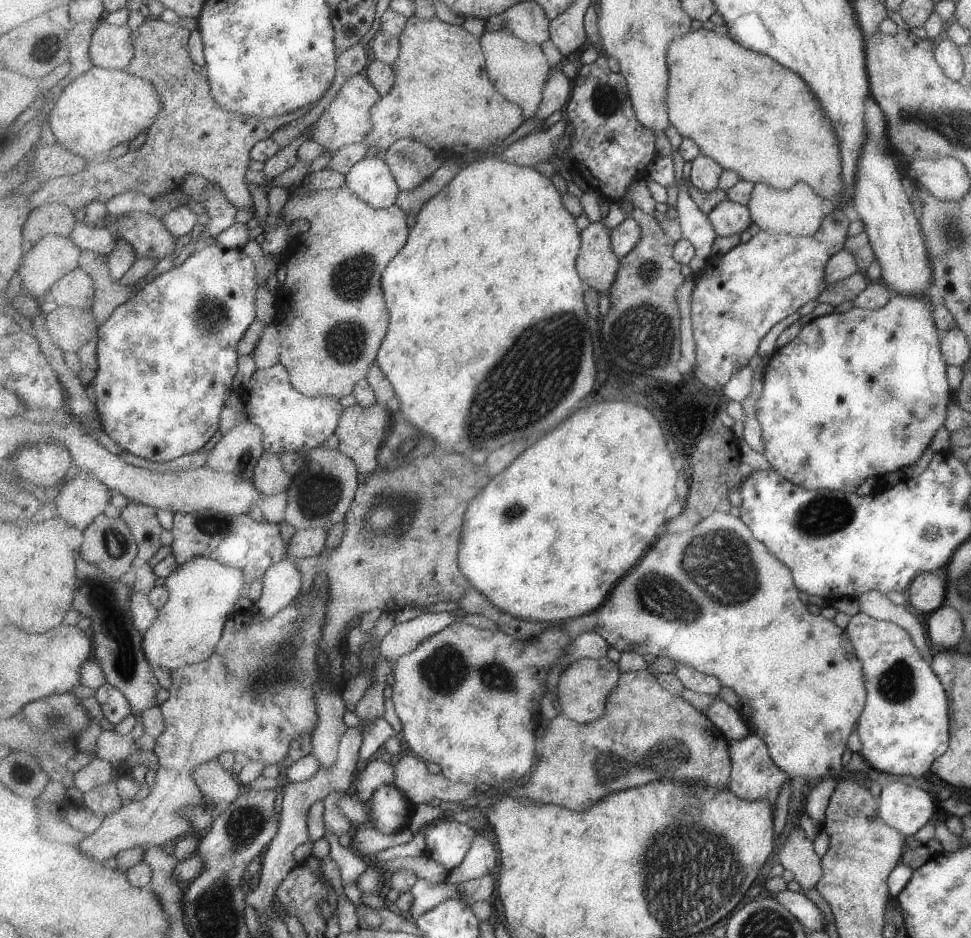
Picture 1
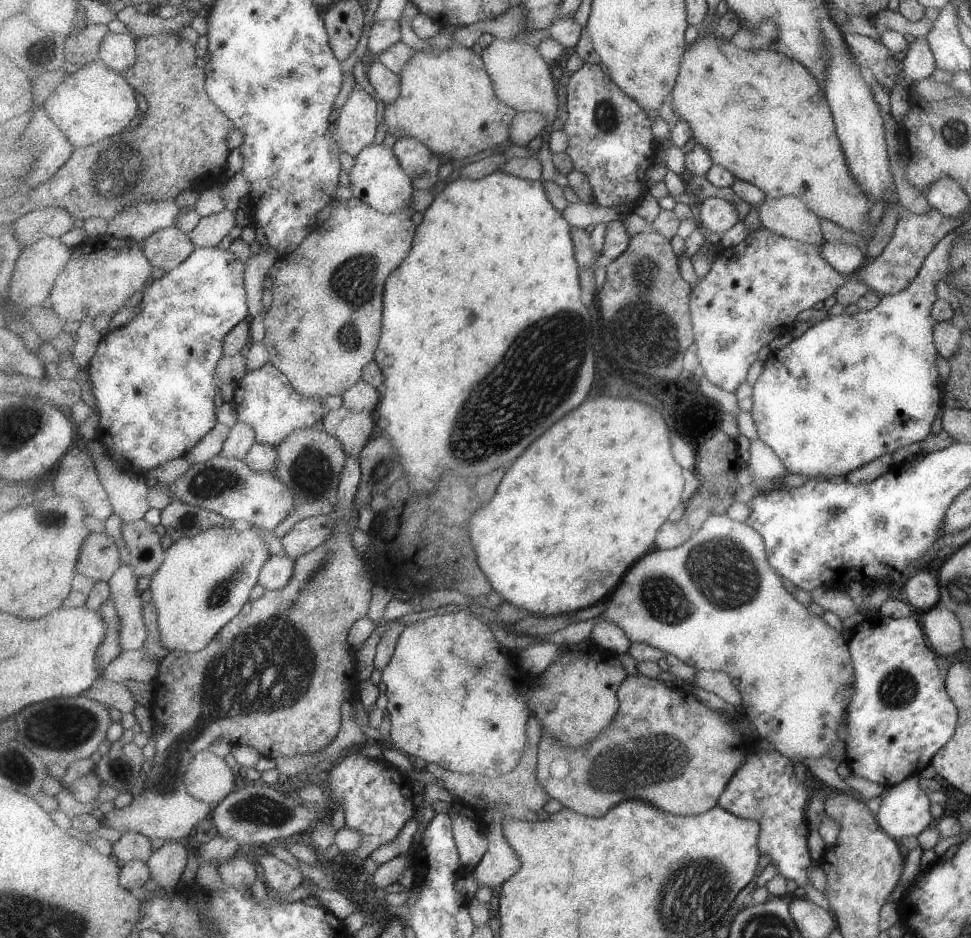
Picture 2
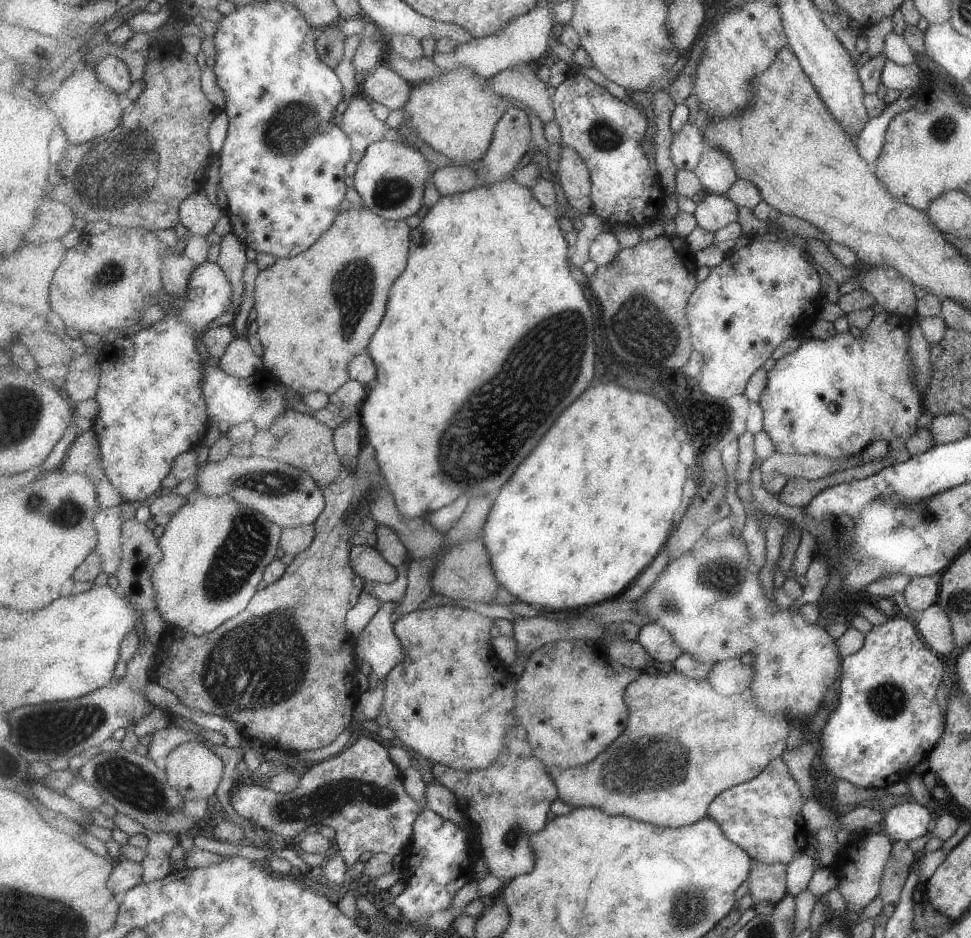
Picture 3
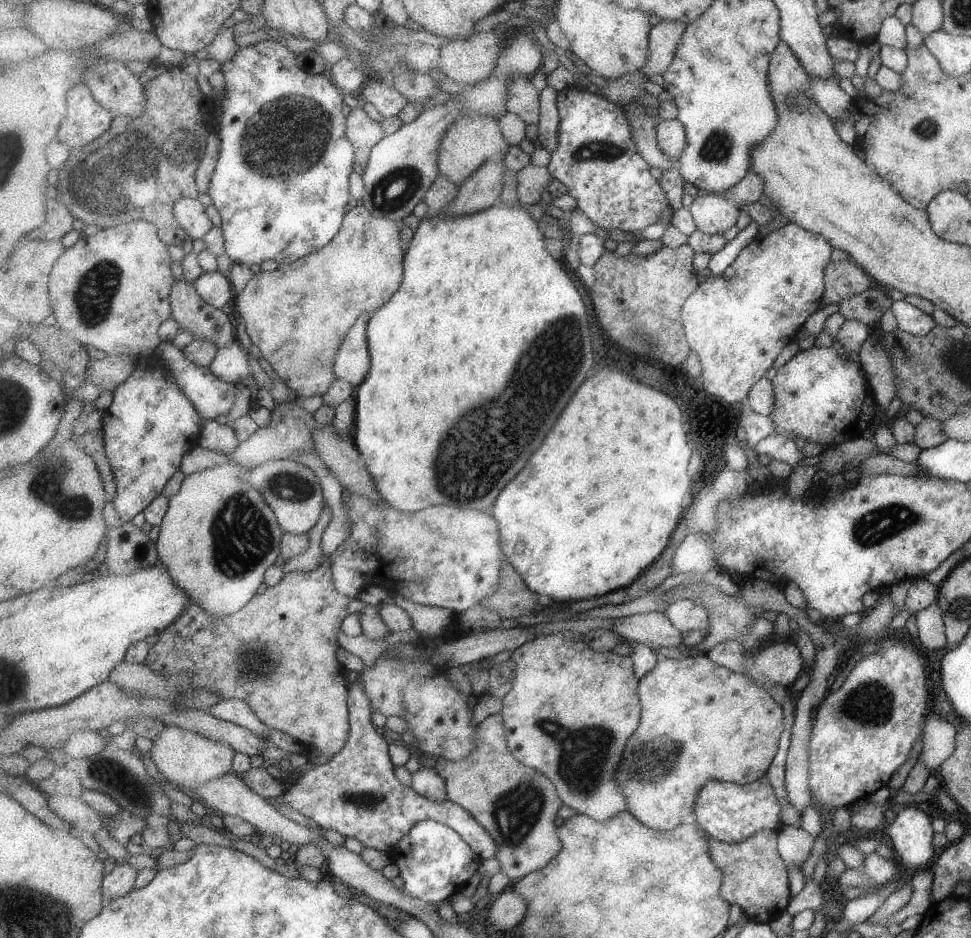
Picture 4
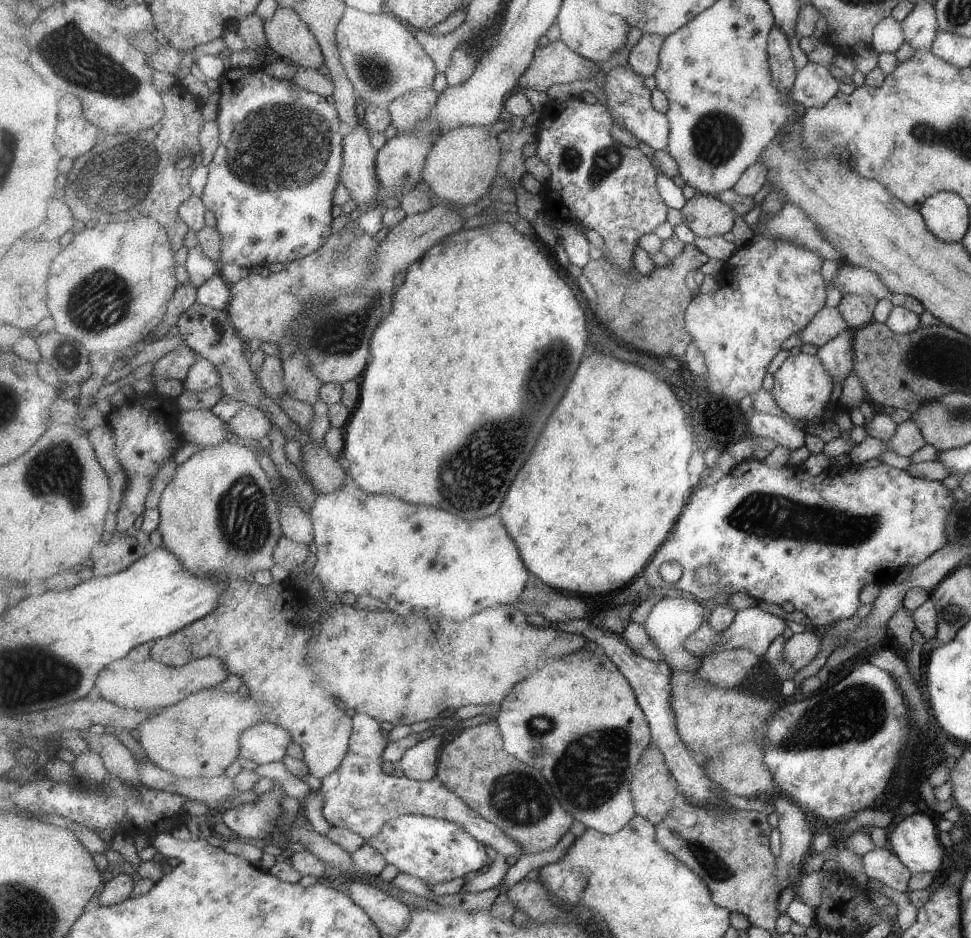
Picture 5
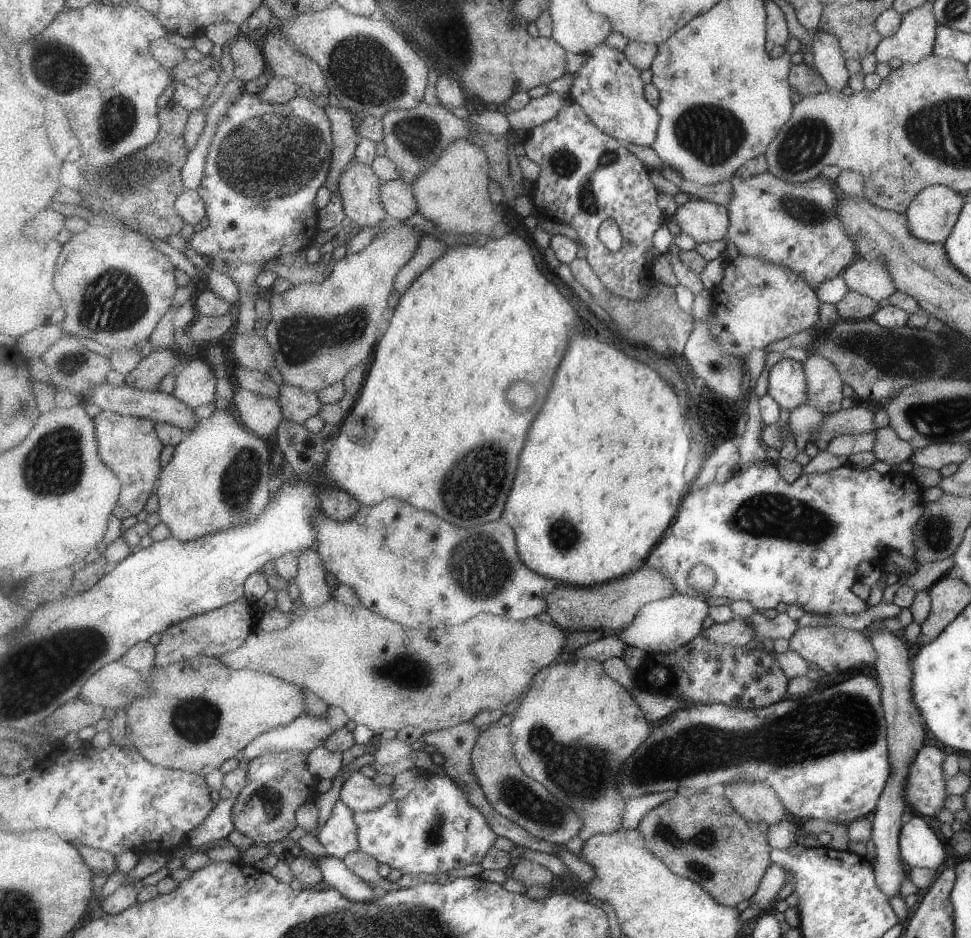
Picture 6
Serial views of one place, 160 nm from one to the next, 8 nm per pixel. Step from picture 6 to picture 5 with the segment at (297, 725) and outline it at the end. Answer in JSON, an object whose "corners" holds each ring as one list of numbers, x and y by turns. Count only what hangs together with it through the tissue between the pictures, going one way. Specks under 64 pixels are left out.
{"corners":[[261,721,261,724,254,724,241,735,240,756,257,765,283,762,289,742,294,741,286,728]]}

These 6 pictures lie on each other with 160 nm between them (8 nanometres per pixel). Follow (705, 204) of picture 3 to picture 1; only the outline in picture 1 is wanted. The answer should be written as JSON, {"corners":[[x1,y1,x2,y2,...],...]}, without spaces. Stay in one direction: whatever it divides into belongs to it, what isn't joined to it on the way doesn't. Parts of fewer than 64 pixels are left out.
{"corners":[[728,198,714,207,708,215,715,230,724,237,740,234,753,222,749,206,743,206]]}

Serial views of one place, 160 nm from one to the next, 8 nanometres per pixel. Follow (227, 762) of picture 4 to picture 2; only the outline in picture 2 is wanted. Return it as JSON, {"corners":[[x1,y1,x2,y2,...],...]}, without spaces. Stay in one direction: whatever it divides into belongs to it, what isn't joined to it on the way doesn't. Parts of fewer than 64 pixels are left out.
{"corners":[[201,751,188,766,184,783,193,799,217,806,233,792,237,769,229,768,225,758]]}

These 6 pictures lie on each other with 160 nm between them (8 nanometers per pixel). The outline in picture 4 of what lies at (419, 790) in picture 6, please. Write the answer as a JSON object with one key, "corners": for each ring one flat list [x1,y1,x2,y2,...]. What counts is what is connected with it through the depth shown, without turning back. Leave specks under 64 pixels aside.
{"corners":[[435,819,420,820,395,847,399,852,395,852,395,864,404,880,403,890,426,903,450,900,477,872,481,859,459,832]]}

